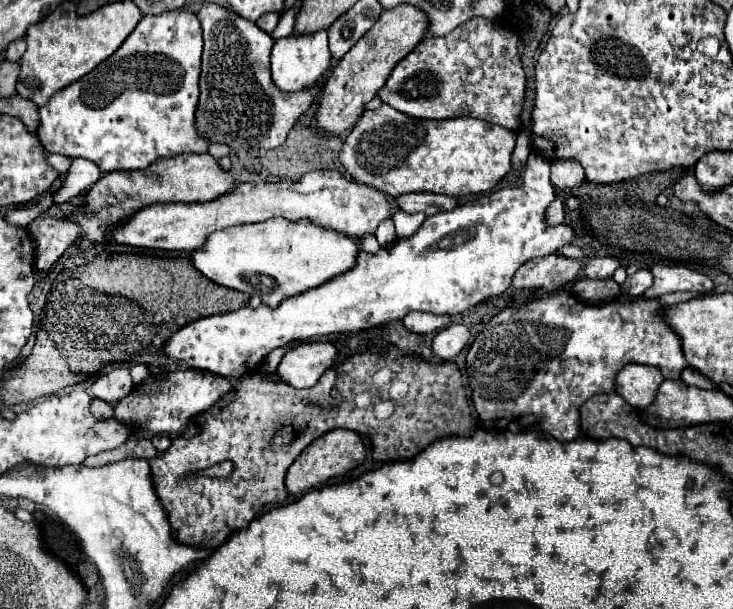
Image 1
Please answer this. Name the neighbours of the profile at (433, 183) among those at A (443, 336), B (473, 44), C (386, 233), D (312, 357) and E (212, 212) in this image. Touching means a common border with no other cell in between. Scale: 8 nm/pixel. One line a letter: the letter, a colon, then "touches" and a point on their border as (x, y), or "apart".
A: apart
B: touches (449, 118)
C: apart
D: apart
E: touches (362, 183)

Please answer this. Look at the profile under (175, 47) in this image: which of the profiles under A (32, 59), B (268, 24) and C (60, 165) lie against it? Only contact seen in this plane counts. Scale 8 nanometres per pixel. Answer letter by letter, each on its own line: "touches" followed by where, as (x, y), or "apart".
A: touches (95, 67)
B: apart
C: touches (58, 153)

